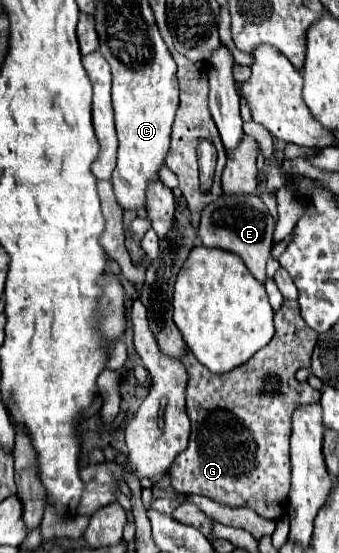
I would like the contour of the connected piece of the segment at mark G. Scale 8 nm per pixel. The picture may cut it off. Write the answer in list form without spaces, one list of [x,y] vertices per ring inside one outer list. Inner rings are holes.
[[[284,300],[282,308],[274,314],[274,326],[274,338],[264,348],[260,348],[248,362],[244,362],[244,366],[238,366],[228,374],[210,374],[206,366],[200,366],[200,362],[196,362],[190,350],[186,350],[186,354],[180,358],[190,376],[186,390],[186,410],[192,422],[192,434],[188,448],[176,456],[168,470],[170,484],[178,494],[200,494],[230,508],[248,506],[258,516],[270,520],[278,520],[286,512],[286,500],[290,490],[288,440],[292,430],[292,410],[294,406],[304,406],[320,400],[318,390],[314,390],[308,382],[298,382],[294,378],[298,368],[310,366],[310,356],[318,336],[302,320],[298,302]]]

